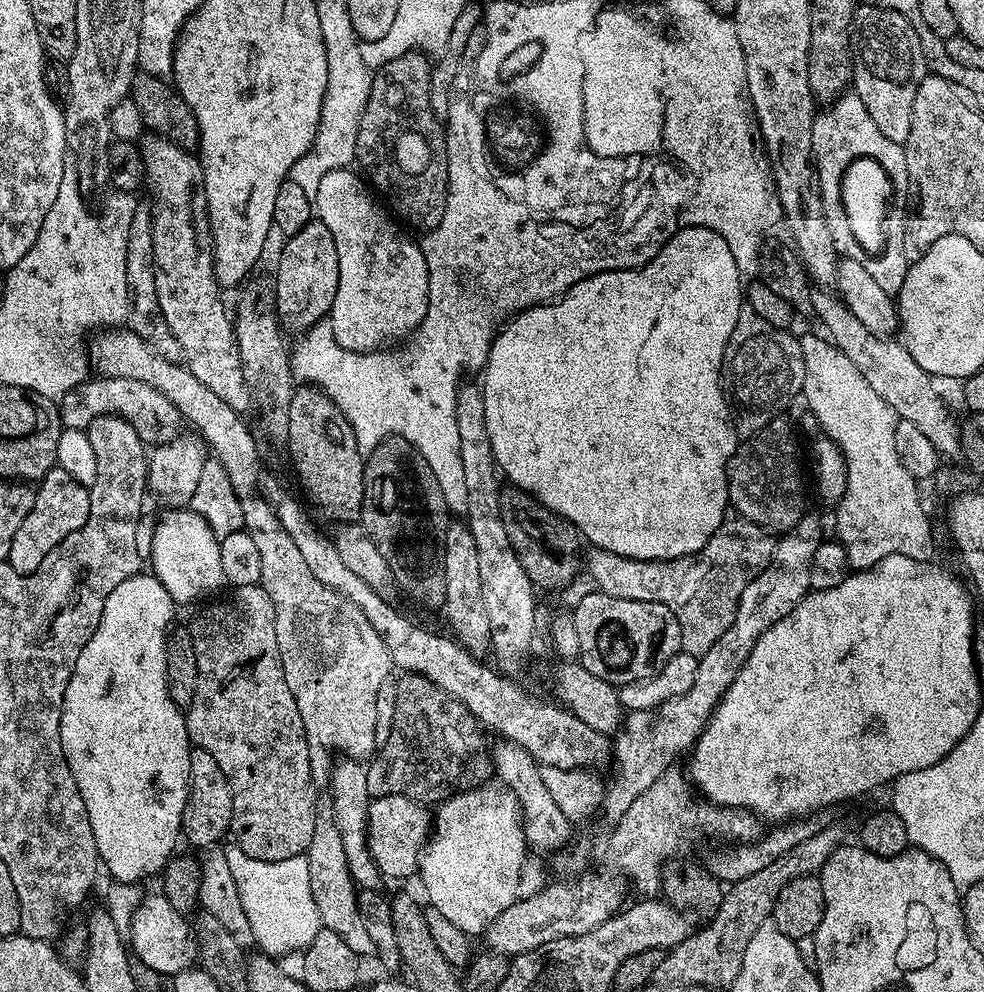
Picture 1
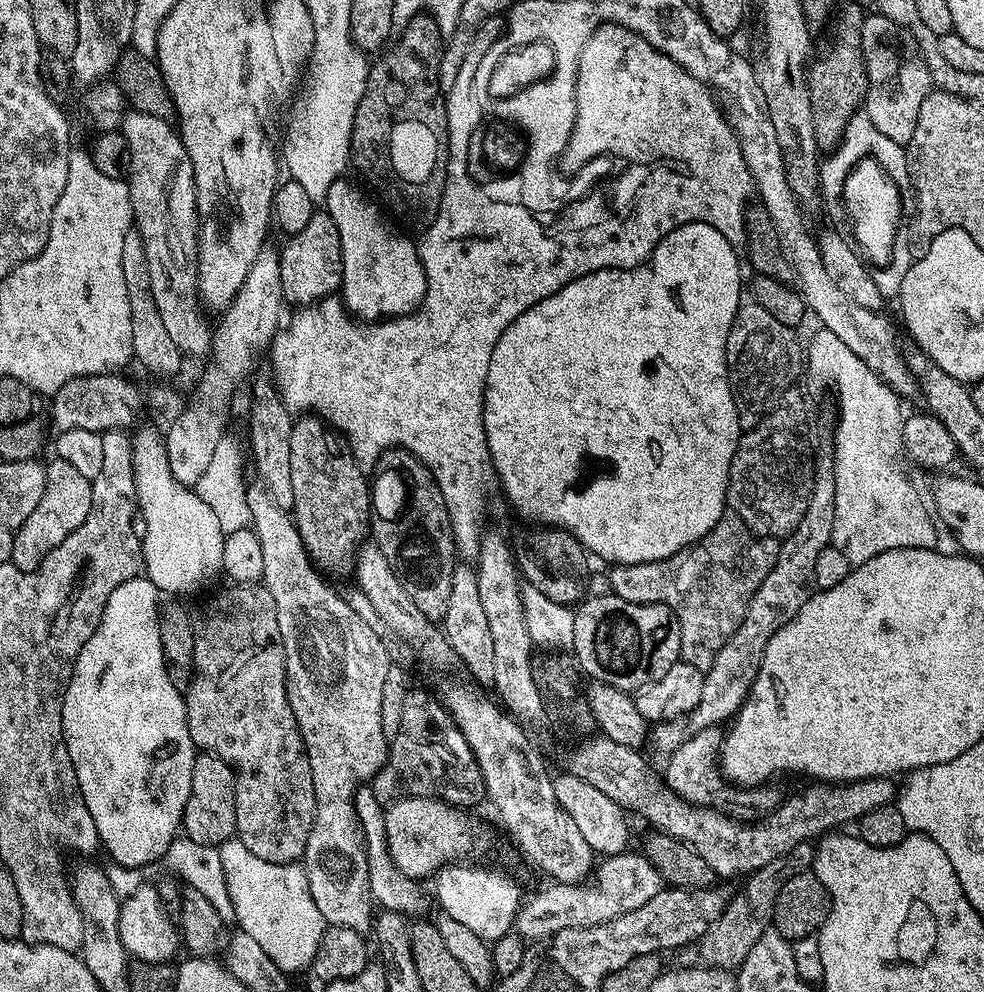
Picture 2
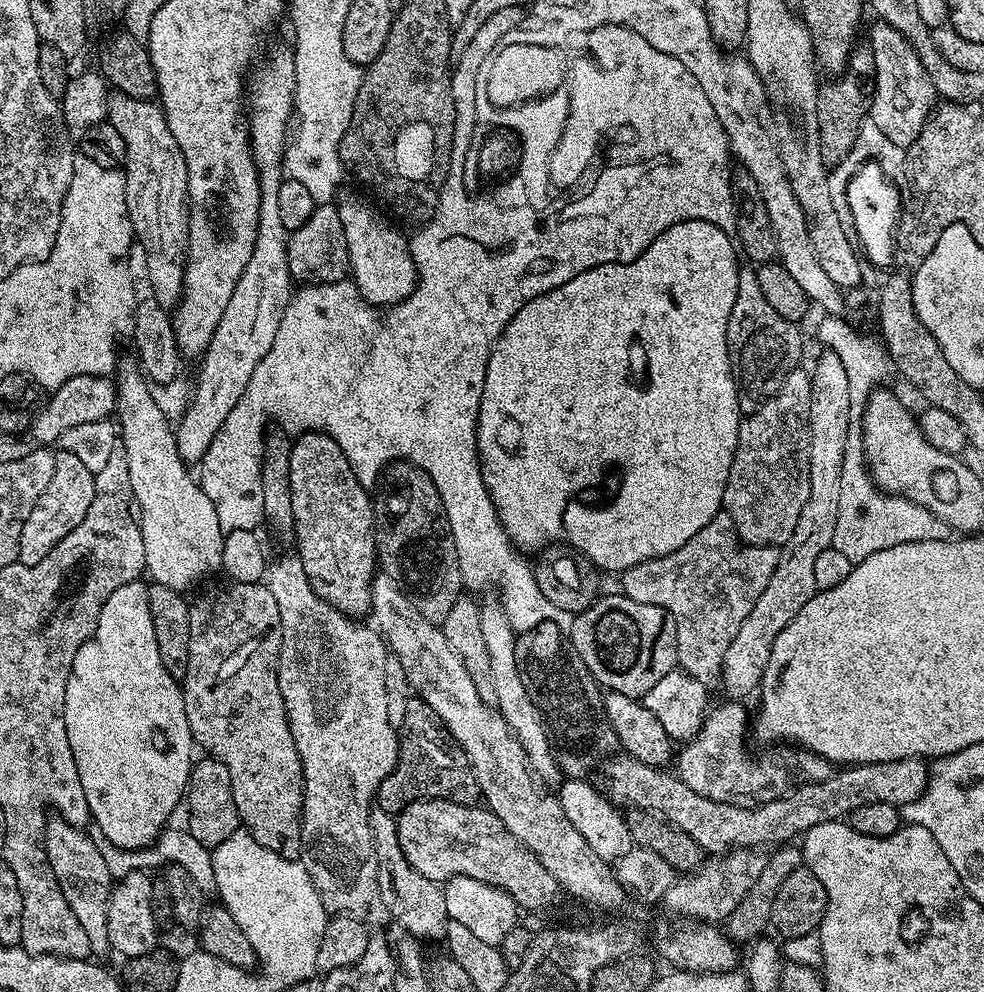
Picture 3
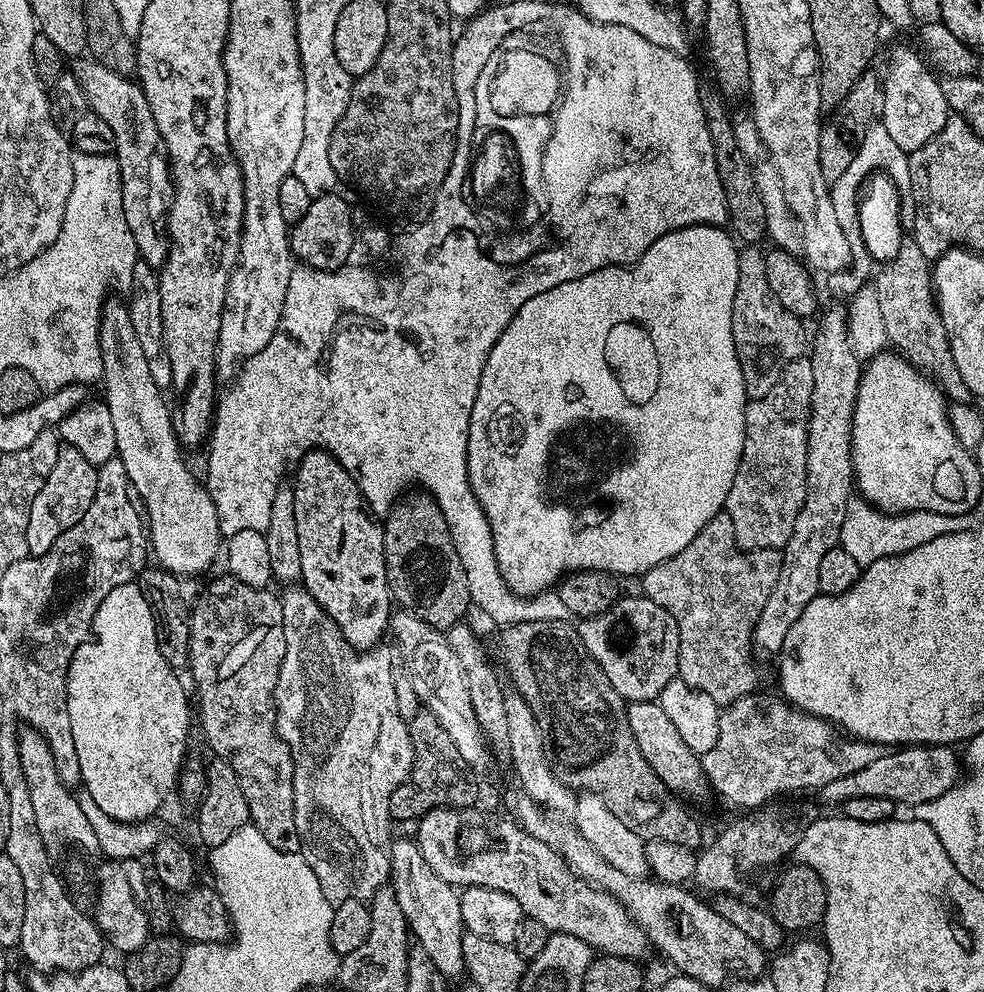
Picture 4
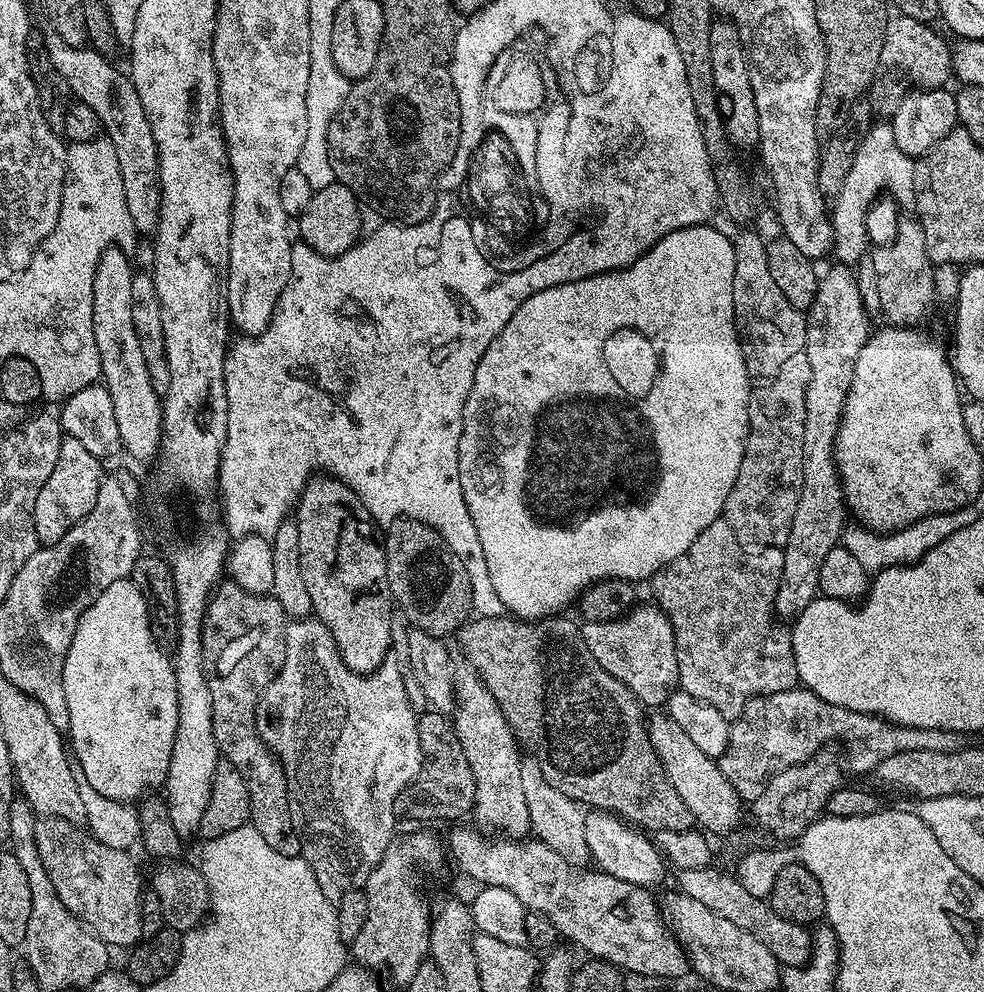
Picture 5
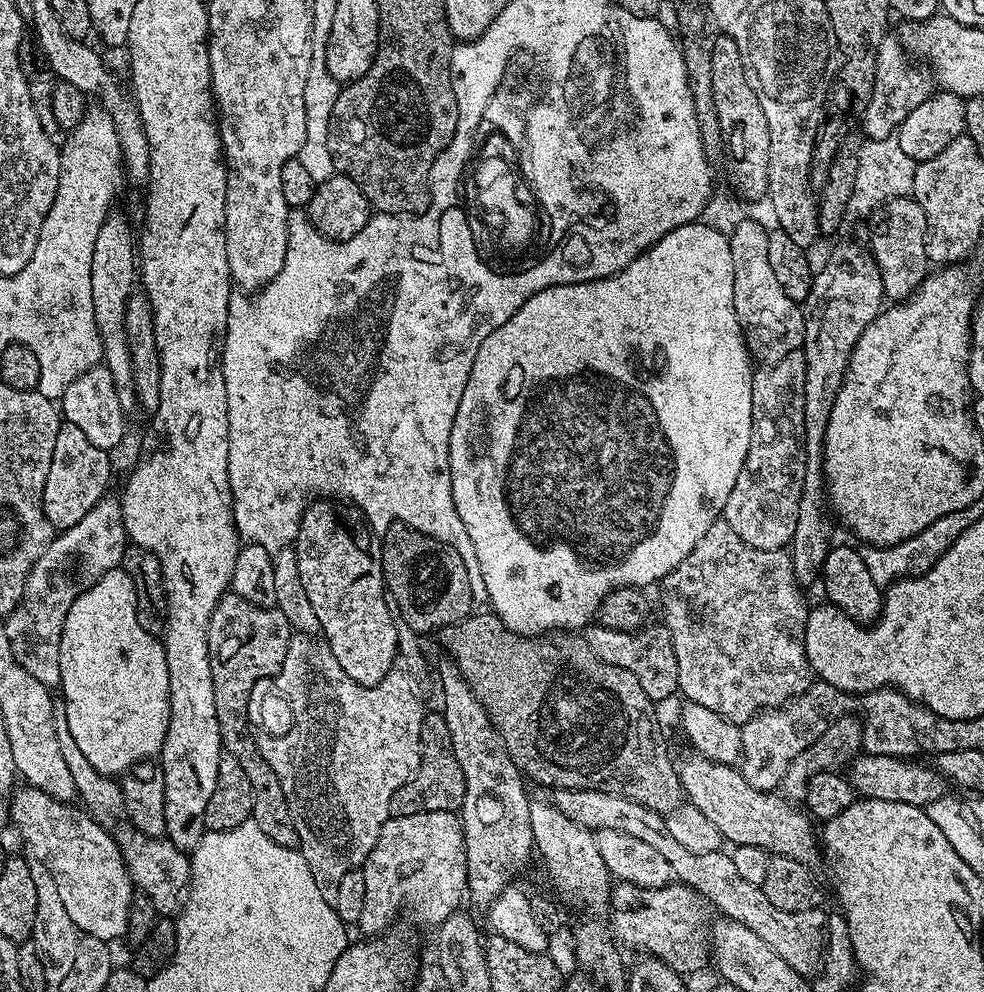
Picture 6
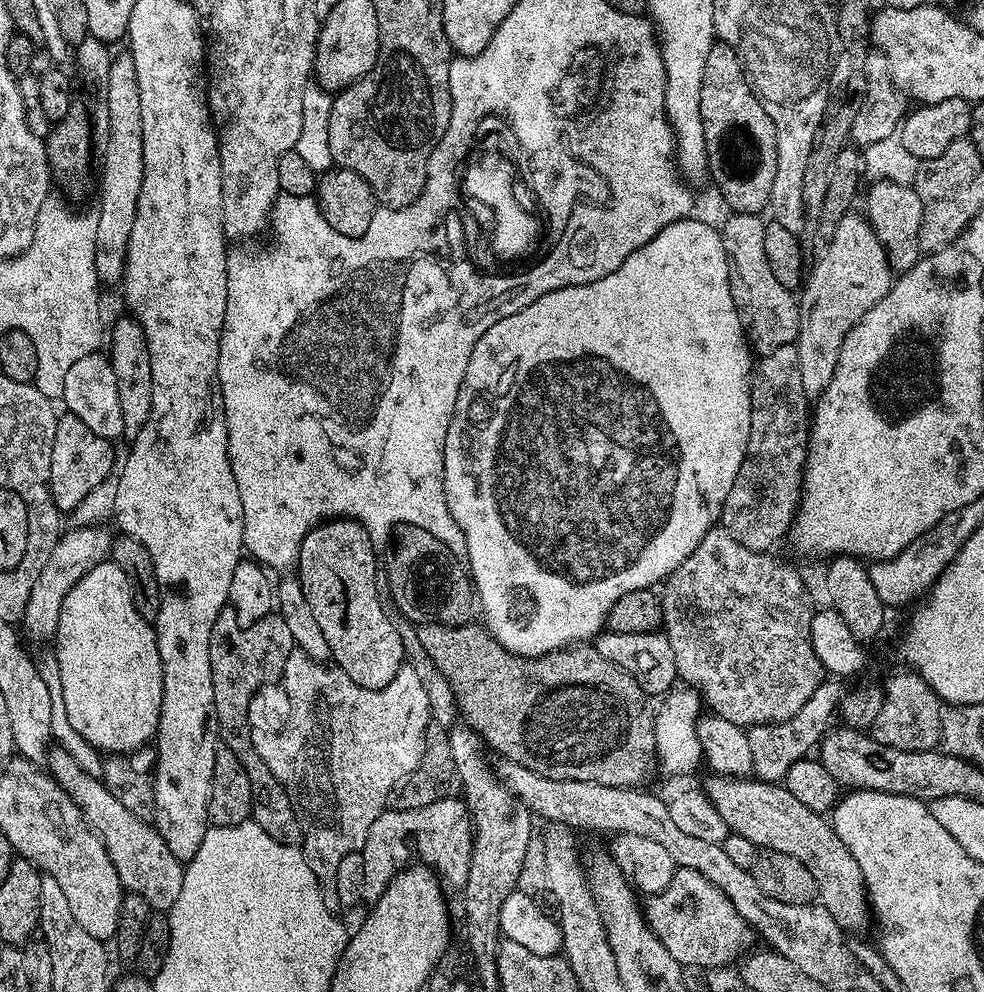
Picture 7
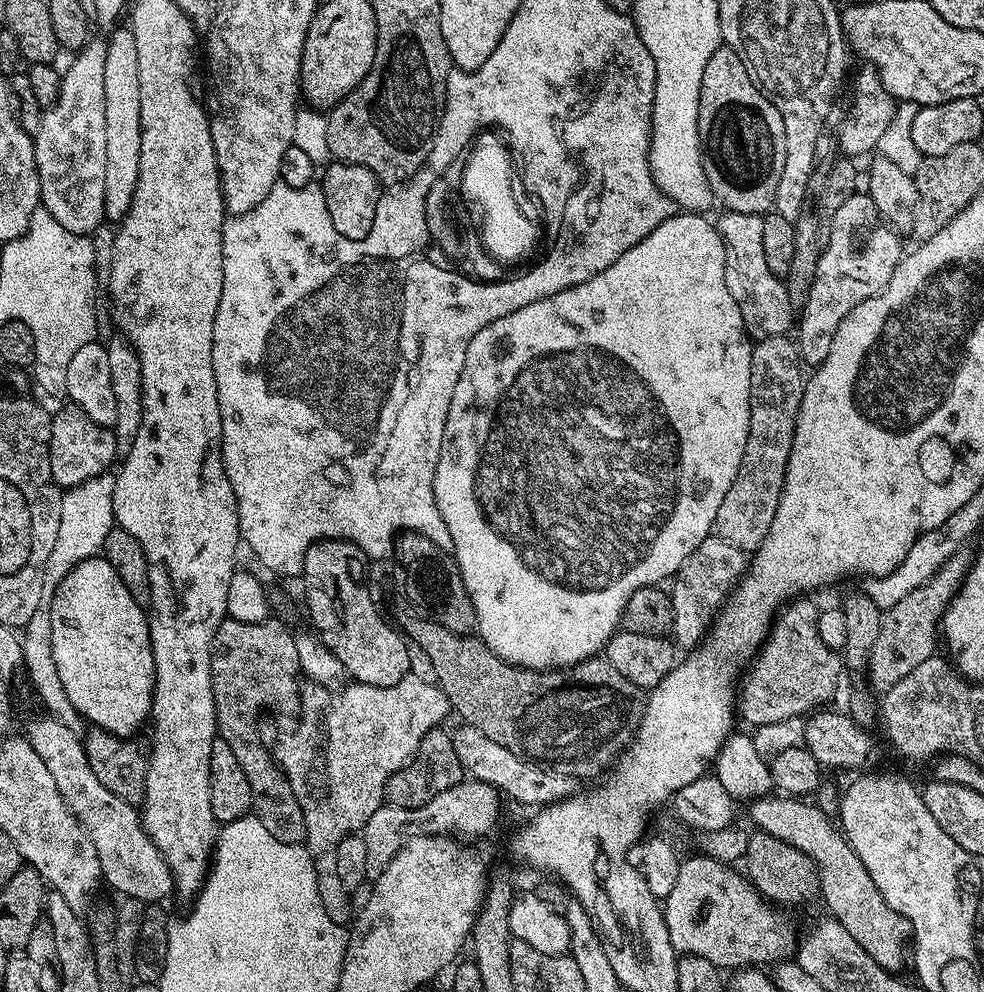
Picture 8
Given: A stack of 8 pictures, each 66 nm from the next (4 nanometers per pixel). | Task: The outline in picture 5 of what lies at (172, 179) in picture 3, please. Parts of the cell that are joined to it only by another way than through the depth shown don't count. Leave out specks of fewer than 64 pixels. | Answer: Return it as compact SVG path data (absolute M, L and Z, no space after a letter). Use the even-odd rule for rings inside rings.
M51 30L45 31L45 33L44 48L48 51L49 62L52 63L51 71L68 83L69 93L71 93L71 95L75 97L79 103L90 106L90 110L94 110L94 114L98 114L103 135L114 146L114 154L118 154L118 170L122 170L122 190L126 194L126 210L132 219L132 227L140 234L144 234L144 232L148 232L148 234L155 233L158 222L160 221L160 171L158 170L158 146L154 142L154 130L150 130L150 118L146 118L146 112L142 107L142 100L138 97L138 88L133 86L131 77L127 73L122 74L114 65L111 64L113 61L109 59L109 57L102 55L101 52L91 51L84 46L78 48L70 46L66 42L62 42L62 38L58 38L58 34Z

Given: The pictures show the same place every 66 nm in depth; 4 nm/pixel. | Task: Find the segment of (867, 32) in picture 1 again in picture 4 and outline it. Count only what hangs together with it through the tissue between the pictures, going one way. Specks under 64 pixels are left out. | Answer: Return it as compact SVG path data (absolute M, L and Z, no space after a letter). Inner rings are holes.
M892 48L888 52L888 69L882 72L878 120L886 126L887 133L906 153L926 146L926 142L938 135L950 119L950 109L941 81L925 59L921 58L910 48Z

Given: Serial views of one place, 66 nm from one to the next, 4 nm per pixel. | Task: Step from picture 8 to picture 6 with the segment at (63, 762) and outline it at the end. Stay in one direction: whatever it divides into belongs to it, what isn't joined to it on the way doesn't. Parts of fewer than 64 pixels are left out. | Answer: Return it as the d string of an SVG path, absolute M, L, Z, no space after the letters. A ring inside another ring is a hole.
M124 826L118 832L118 843L133 885L150 898L154 910L161 917L175 917L183 908L184 901L188 898L188 889L192 887L192 861L189 853L173 846L167 838L151 840L131 826Z

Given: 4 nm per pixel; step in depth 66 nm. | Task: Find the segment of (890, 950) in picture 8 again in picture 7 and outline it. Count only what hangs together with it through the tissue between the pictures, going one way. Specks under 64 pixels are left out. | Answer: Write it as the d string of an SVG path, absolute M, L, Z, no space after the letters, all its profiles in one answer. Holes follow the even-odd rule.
M715 774L709 777L702 791L710 798L714 810L722 814L722 822L726 822L729 833L748 838L757 849L785 852L790 858L798 858L798 862L814 874L818 903L830 910L830 918L834 918L845 933L862 931L868 920L870 924L868 889L864 886L862 870L858 870L858 862L854 862L850 850L842 846L842 838L838 838L821 813L798 802L780 782Z

